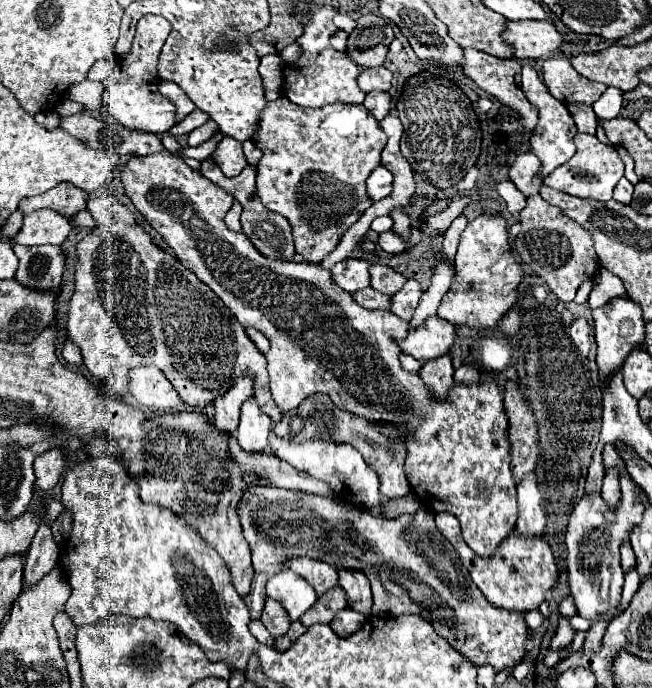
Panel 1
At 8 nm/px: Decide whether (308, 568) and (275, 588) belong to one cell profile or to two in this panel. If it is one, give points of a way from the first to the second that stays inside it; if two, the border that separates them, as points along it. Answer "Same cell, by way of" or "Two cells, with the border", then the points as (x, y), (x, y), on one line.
Two cells, with the border (285, 568), (291, 569), (296, 575), (301, 575), (302, 579), (305, 579), (314, 588), (317, 596)

